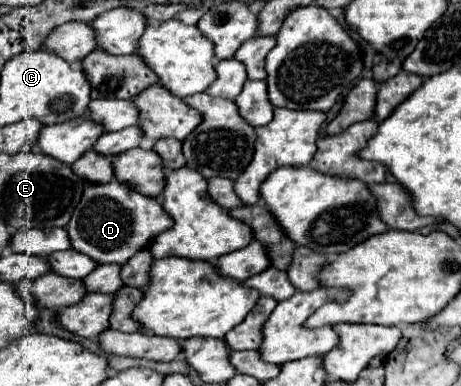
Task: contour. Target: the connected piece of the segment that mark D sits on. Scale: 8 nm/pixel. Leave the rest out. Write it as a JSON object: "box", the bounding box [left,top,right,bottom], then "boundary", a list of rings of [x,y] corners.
{"box":[66,179,174,265],"boundary":[[[116,179],[110,183],[96,183],[84,189],[84,195],[74,209],[74,215],[66,227],[72,249],[88,255],[98,265],[118,263],[124,265],[134,253],[148,247],[156,235],[170,229],[174,225],[172,217],[166,215],[160,201],[154,197],[140,195],[138,191],[118,183]]]}

